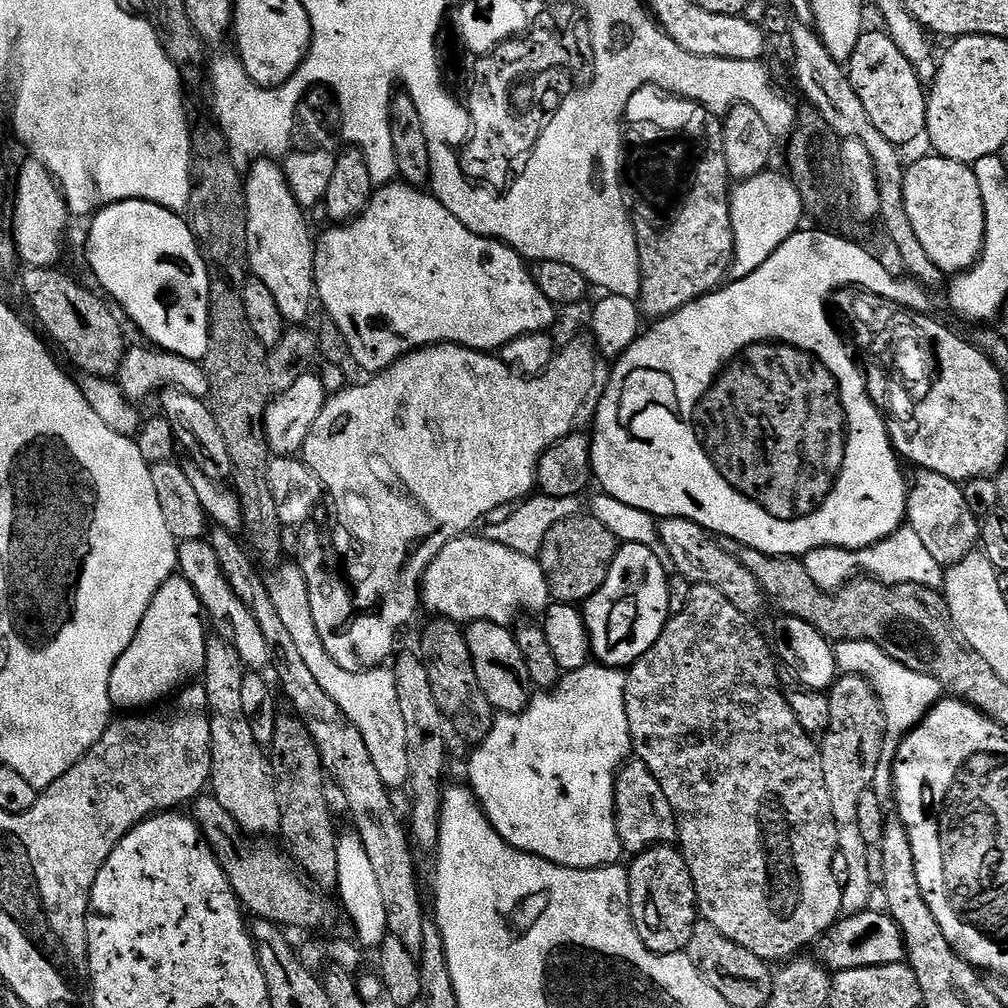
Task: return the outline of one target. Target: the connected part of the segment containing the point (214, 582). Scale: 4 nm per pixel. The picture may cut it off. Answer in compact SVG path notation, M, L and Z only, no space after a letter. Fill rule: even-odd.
M207 539L186 540L179 545L179 548L179 575L184 576L186 582L190 582L190 586L194 586L194 594L198 594L201 609L216 620L228 620L229 626L232 627L231 643L236 645L236 653L243 661L245 669L267 669L269 662L266 638L262 638L262 630L258 630L258 622L254 622L252 611L246 606L242 606L242 602L234 594L234 590L230 590L230 582L226 582L226 578L218 566L218 558L214 554L211 543Z

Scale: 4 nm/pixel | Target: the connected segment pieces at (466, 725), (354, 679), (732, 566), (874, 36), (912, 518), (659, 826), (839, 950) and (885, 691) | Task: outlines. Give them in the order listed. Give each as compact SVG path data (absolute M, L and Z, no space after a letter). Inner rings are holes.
M436 618L431 622L433 624L426 625L424 633L420 636L418 655L428 666L430 686L434 690L434 698L442 710L445 721L450 725L451 731L453 728L462 739L469 740L469 745L475 746L486 739L492 729L494 719L492 703L488 701L486 694L482 694L482 686L478 682L478 674L474 670L470 658L470 646L466 642L461 625L457 624L455 620L445 620L443 618Z
M281 563L275 569L273 580L268 584L268 593L282 617L286 630L292 636L303 661L306 662L310 674L314 674L318 686L334 698L338 710L358 726L358 734L362 734L362 742L366 742L366 750L370 750L370 758L374 758L374 766L388 789L403 789L408 783L408 767L406 766L406 725L402 719L402 709L398 707L398 690L396 679L387 667L372 668L369 672L346 672L326 654L326 646L322 646L322 638L318 634L318 626L314 626L312 610L314 607L313 589L309 588L304 577L303 567L299 563Z
M673 516L661 519L658 524L660 534L659 547L668 551L668 556L672 559L675 571L684 576L693 584L705 584L730 598L742 614L749 618L756 618L756 615L763 610L766 605L766 597L758 578L738 562L736 556L726 554L722 550L720 540L713 533L707 532L700 524L690 522L686 518L674 518Z
M883 30L865 31L858 38L858 46L854 54L846 62L846 71L854 86L854 94L862 101L866 114L870 114L870 122L878 126L882 138L894 142L898 146L912 144L925 135L928 123L928 98L926 88L918 78L918 74L910 62L906 62L906 54L894 46L888 33Z
M937 472L915 473L916 481L911 481L908 490L907 523L922 538L926 551L934 557L934 562L951 566L961 564L967 556L977 551L980 544L981 521L966 506L964 489L957 481L946 478Z
M632 758L616 774L616 825L620 847L625 853L639 854L650 848L672 846L677 843L676 815L658 786L658 778L642 761Z
M866 911L857 916L844 916L831 932L820 937L814 948L814 956L825 968L837 973L870 966L903 964L906 949L900 927L892 921L891 916Z
M842 640L835 645L836 667L846 676L864 676L872 683L872 689L878 694L882 714L884 715L884 730L889 741L899 742L912 729L917 728L924 717L945 695L944 688L937 680L926 674L918 674L902 662L885 656L881 648L876 648L872 642L865 640Z

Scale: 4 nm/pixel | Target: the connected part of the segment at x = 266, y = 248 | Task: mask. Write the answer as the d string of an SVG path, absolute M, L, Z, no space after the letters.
M257 161L246 174L244 186L248 221L248 266L251 275L267 286L282 310L282 318L300 326L312 312L316 294L316 244L308 229L309 217L294 198L284 169L275 161Z

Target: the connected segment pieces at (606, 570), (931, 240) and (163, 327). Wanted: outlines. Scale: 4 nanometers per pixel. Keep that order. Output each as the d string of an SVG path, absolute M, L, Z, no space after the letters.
M583 514L558 522L542 542L538 557L546 574L549 597L558 604L583 605L606 582L616 557L618 541L595 516Z
M927 154L917 164L909 163L904 174L904 201L910 226L922 242L922 250L930 254L930 262L946 274L967 272L984 250L986 210L982 189L974 178L974 167Z
M119 200L116 204L101 207L91 217L90 223L92 223L92 229L88 232L88 264L92 267L97 282L120 303L119 311L125 317L128 315L140 327L141 334L152 343L149 345L155 346L159 351L173 352L175 356L181 356L187 360L203 361L204 355L208 352L208 303L212 297L210 294L212 279L208 277L208 265L202 258L200 248L196 244L196 236L192 233L187 219L183 215L172 212L169 208L158 206L149 200Z

